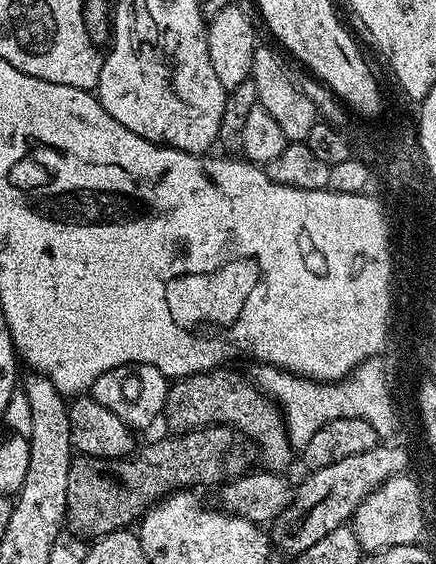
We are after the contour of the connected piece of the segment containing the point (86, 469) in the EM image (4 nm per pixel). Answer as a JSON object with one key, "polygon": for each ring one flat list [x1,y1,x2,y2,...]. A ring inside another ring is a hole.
{"polygon":[[201,427,198,431,173,433,168,437,151,444,142,459,100,463,89,457,74,458,71,473,67,473,68,530,77,535,100,537,128,528,174,489,193,489,196,483,217,489,241,478,254,466,253,459,255,463,255,451,249,440,231,427]]}

